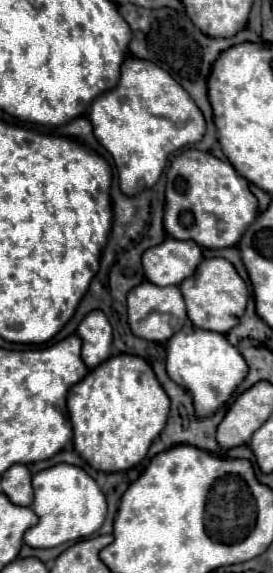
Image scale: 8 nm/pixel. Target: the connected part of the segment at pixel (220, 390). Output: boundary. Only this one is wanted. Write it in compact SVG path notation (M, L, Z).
M185 323L181 331L177 331L167 341L167 373L169 377L185 387L195 403L197 417L207 417L217 411L219 405L223 405L233 389L243 381L247 373L247 365L239 351L227 341L225 335L215 331L197 329L193 323Z

